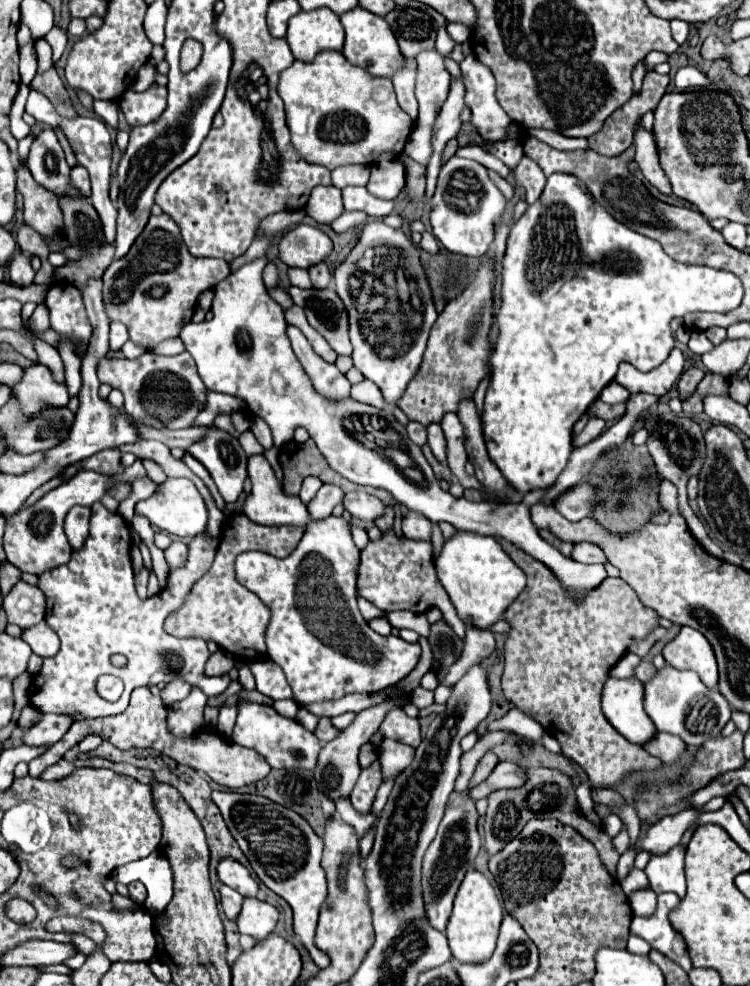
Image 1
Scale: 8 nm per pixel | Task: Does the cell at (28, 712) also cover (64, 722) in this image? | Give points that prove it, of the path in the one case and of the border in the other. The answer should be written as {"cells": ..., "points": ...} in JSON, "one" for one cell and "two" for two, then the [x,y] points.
{"cells":"two","points":[[20,731],[28,731],[43,715]]}

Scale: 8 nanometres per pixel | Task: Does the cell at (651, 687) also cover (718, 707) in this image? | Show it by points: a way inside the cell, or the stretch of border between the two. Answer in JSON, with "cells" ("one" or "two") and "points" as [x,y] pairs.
{"cells":"one","points":[[717,699]]}

